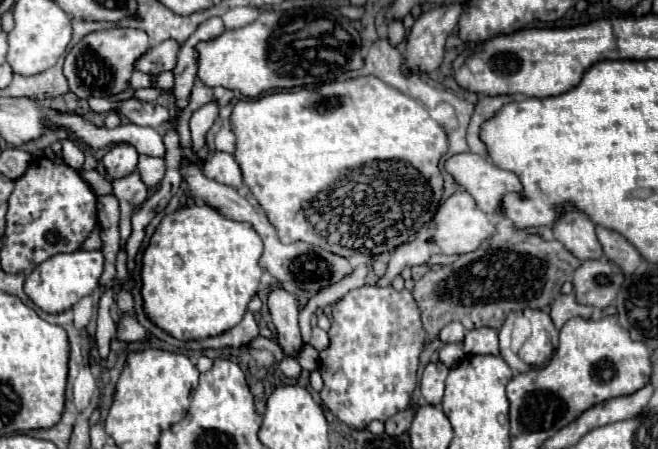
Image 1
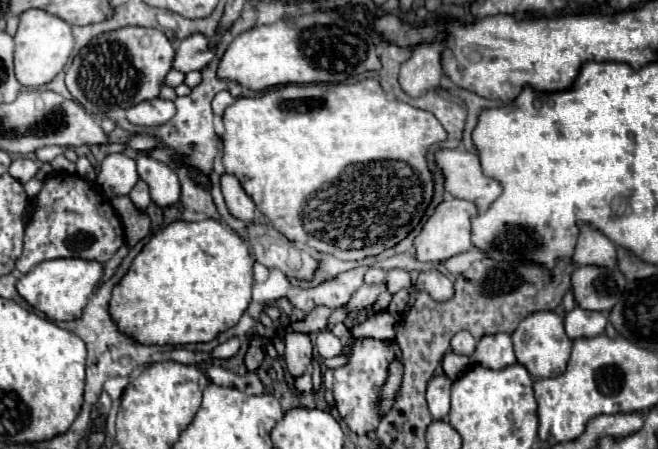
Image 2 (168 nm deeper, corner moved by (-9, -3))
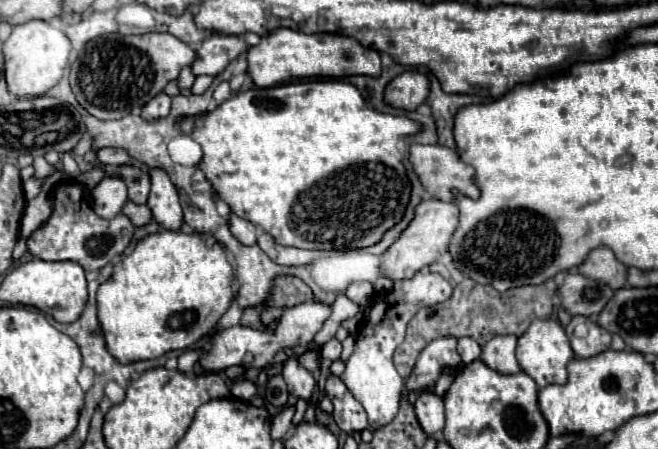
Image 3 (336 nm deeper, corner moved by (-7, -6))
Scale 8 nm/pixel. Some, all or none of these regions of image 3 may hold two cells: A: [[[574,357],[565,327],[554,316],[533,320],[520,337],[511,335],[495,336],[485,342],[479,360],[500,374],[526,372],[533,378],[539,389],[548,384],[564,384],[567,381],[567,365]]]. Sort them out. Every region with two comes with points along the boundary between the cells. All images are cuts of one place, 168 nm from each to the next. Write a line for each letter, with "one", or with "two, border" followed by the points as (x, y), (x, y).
A: two, border (517, 337), (514, 352), (521, 370)

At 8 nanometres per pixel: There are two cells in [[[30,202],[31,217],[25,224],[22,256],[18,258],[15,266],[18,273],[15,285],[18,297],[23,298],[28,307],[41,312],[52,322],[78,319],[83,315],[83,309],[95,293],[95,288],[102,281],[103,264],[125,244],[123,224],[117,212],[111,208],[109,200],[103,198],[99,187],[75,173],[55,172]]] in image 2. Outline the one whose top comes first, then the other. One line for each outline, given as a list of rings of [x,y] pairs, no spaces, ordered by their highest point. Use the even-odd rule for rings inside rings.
[[[55,172],[30,202],[32,204],[31,217],[25,224],[22,256],[18,258],[15,266],[18,275],[28,273],[42,261],[58,258],[75,257],[105,264],[125,244],[123,224],[117,212],[111,208],[109,200],[103,198],[98,186],[85,181],[75,173]]]
[[[75,257],[52,259],[18,275],[15,287],[18,297],[23,298],[28,307],[41,312],[52,322],[72,321],[83,315],[83,309],[102,281],[103,271],[103,263],[98,261]]]

